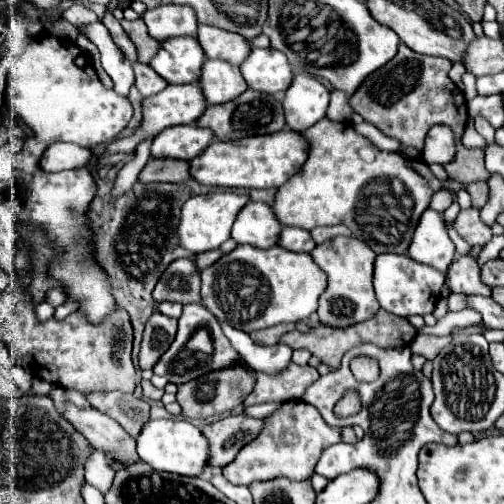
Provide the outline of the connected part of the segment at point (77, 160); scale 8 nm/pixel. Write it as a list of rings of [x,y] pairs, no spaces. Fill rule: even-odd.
[[[54,143],[46,149],[42,157],[42,169],[46,171],[64,171],[76,169],[78,165],[88,163],[90,153],[74,143]]]

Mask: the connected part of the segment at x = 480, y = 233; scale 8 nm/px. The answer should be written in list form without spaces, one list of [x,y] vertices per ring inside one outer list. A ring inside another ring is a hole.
[[[478,207],[460,209],[458,217],[456,217],[454,223],[452,223],[452,227],[458,231],[458,235],[460,235],[468,245],[486,245],[486,243],[492,239],[490,227],[480,221],[478,213],[480,213]]]

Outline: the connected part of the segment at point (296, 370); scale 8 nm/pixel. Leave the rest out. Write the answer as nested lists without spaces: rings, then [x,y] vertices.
[[[290,363],[286,371],[278,377],[270,377],[264,373],[256,373],[254,391],[246,397],[245,407],[270,403],[270,401],[286,401],[286,399],[300,399],[302,393],[318,379],[316,367],[310,365],[296,365]]]

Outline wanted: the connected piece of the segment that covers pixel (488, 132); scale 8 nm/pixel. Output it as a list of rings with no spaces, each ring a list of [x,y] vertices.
[[[477,116],[474,119],[474,127],[476,127],[476,131],[486,139],[486,145],[490,145],[490,143],[494,143],[494,127],[486,121],[486,119],[482,119],[482,116]]]

